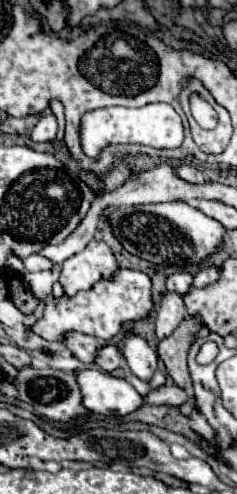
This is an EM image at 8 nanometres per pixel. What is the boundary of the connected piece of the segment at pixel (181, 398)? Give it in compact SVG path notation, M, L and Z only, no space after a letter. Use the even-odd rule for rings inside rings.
M164 385L158 391L150 391L144 397L144 401L148 405L176 405L176 407L180 407L188 401L188 393L176 385Z

